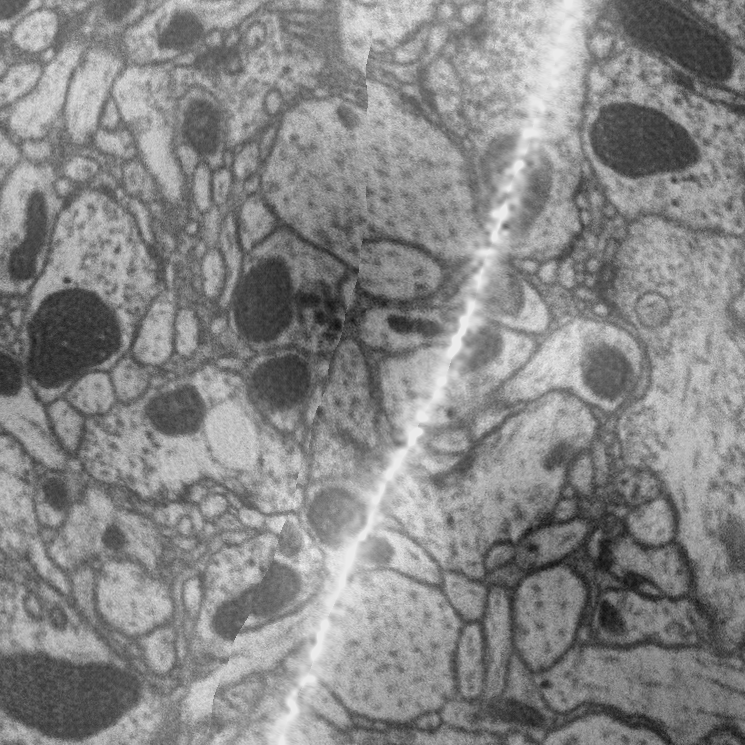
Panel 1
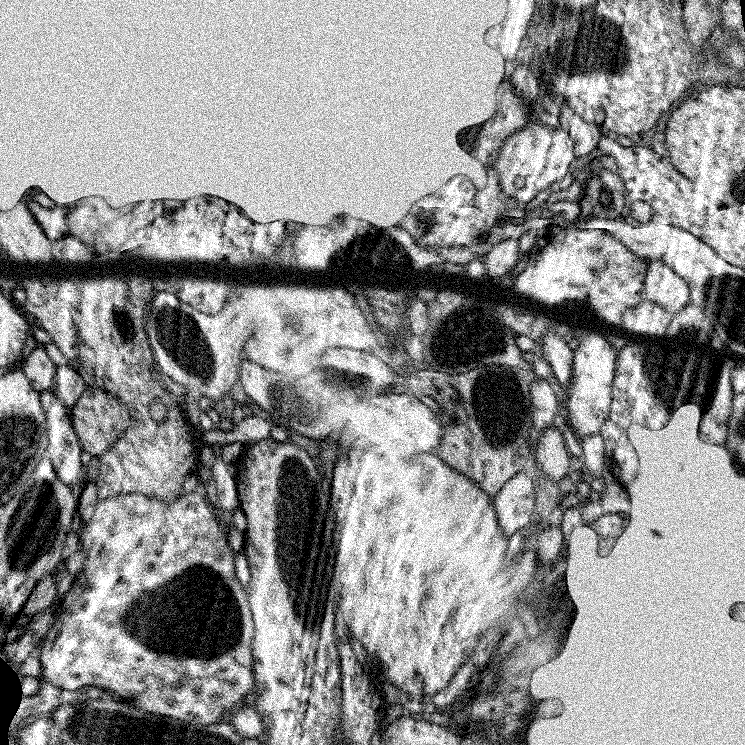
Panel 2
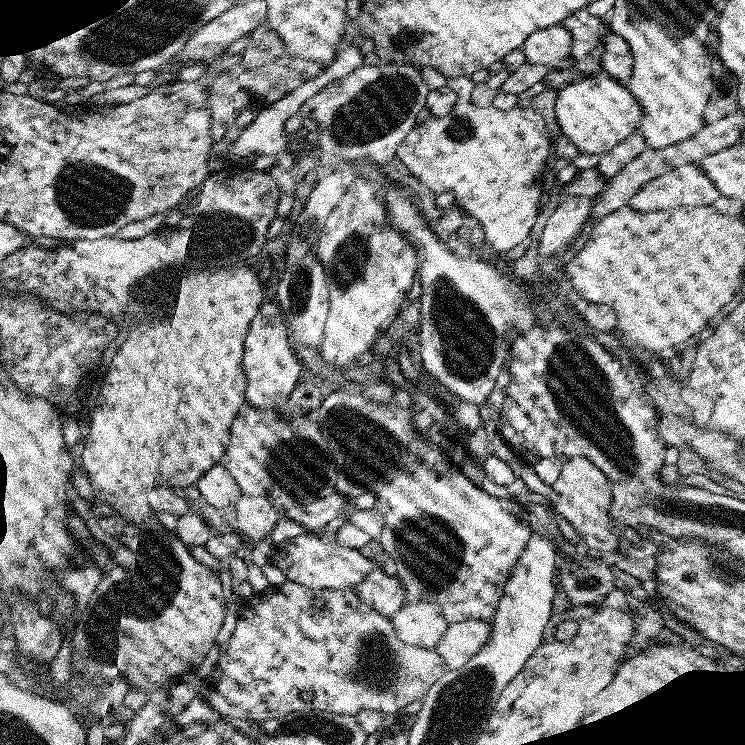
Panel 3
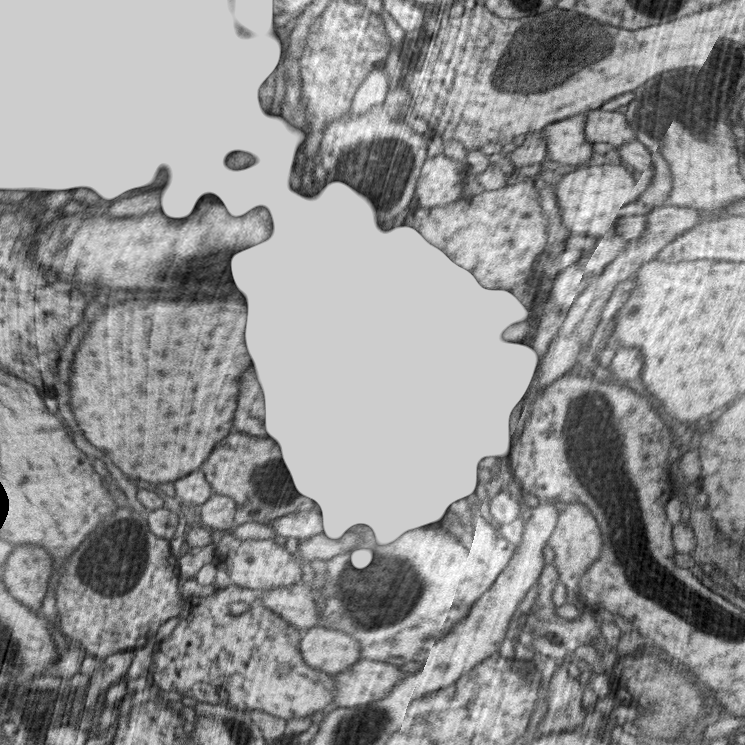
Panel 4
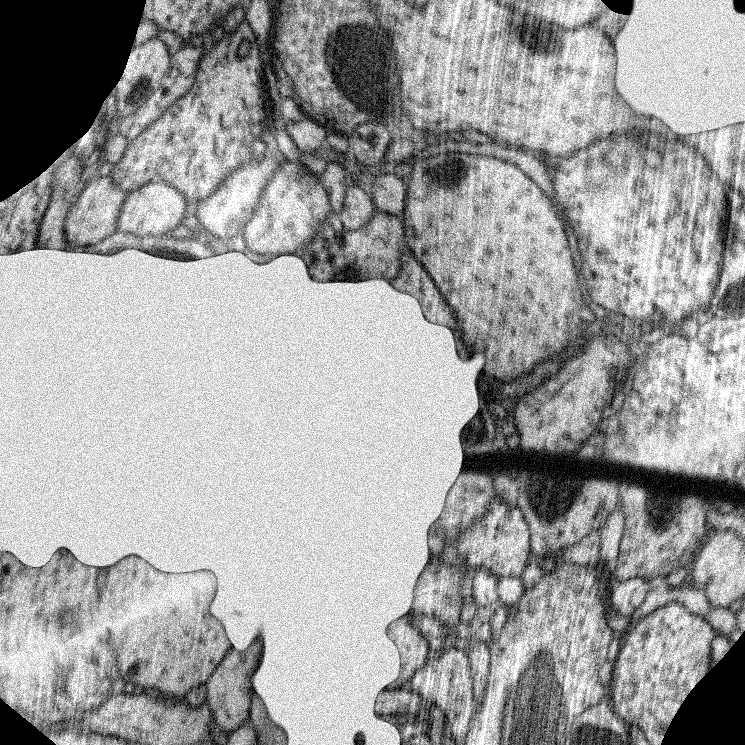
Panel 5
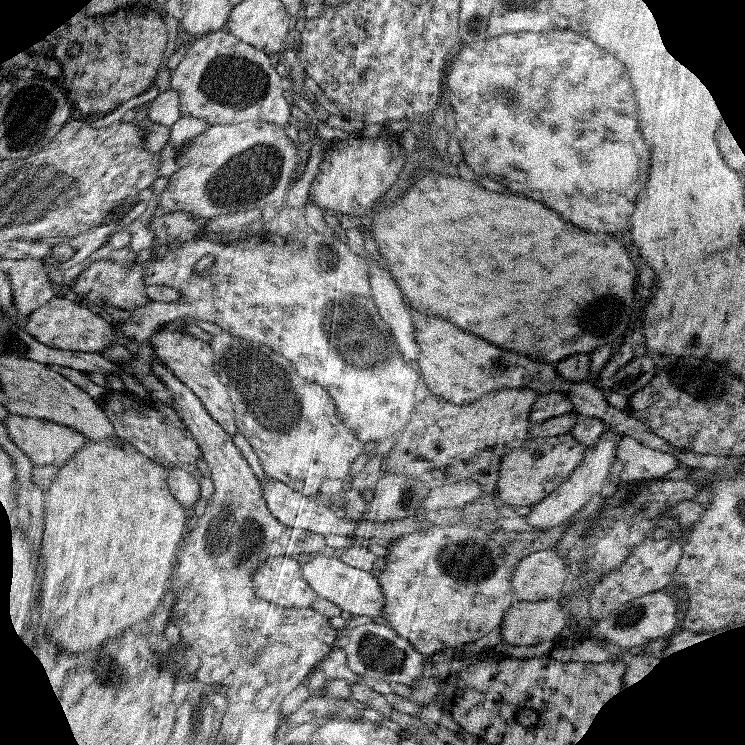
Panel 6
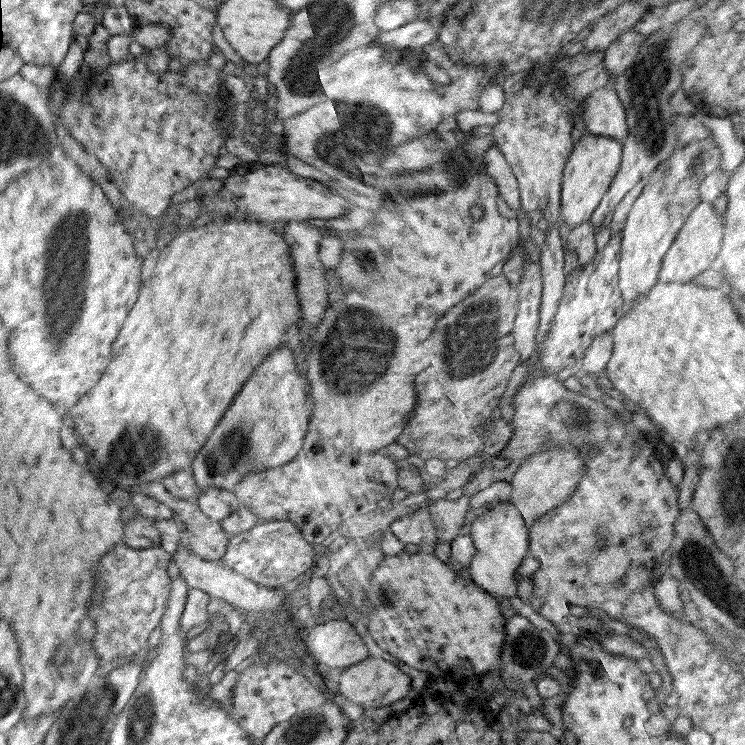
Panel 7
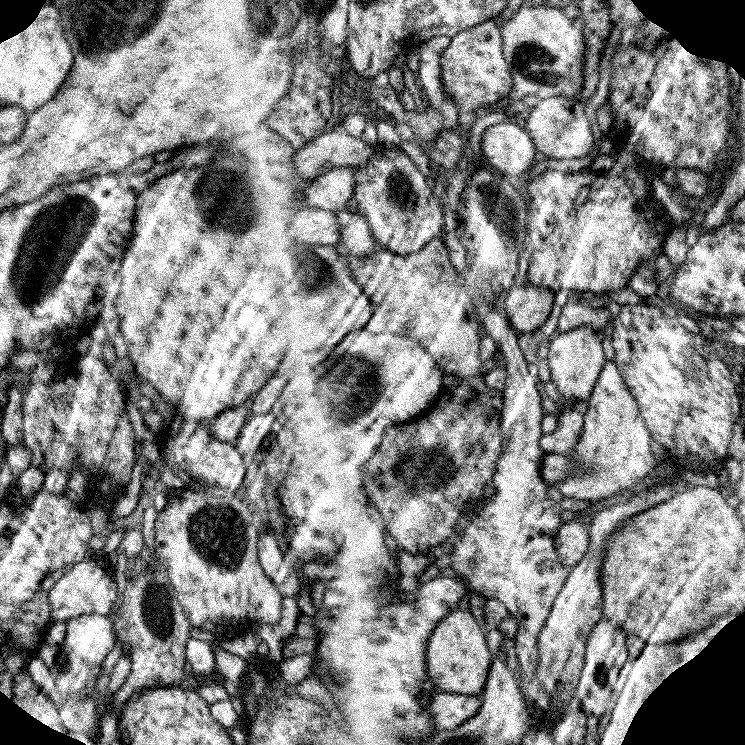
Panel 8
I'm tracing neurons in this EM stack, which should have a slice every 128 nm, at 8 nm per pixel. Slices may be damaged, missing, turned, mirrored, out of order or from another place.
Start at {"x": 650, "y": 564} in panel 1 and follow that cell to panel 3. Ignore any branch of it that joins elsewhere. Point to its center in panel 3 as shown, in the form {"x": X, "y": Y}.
{"x": 587, "y": 33}

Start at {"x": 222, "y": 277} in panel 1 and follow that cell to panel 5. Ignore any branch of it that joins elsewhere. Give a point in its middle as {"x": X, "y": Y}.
{"x": 358, "y": 207}

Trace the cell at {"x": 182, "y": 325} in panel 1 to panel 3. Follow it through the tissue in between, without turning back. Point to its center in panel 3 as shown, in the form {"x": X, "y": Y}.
{"x": 363, "y": 525}

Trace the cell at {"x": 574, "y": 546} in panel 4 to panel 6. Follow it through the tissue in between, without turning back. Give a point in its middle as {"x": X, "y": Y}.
{"x": 276, "y": 579}

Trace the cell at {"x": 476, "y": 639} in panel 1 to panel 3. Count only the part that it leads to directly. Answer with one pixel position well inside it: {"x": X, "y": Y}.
{"x": 685, "y": 186}

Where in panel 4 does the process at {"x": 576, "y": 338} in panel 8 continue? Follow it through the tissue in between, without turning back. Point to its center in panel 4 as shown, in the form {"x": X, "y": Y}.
{"x": 350, "y": 736}

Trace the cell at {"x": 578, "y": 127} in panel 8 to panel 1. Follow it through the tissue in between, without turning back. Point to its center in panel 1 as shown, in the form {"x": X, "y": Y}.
{"x": 67, "y": 422}

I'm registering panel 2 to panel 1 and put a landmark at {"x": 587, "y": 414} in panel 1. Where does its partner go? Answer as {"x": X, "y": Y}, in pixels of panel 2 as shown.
{"x": 182, "y": 291}

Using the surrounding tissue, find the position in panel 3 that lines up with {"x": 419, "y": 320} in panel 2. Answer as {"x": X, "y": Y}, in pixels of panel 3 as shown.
{"x": 366, "y": 394}

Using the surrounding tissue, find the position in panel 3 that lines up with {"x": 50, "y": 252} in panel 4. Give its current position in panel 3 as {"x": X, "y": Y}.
{"x": 81, "y": 275}

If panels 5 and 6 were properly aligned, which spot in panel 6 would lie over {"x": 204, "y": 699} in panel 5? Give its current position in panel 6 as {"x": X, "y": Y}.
{"x": 43, "y": 466}

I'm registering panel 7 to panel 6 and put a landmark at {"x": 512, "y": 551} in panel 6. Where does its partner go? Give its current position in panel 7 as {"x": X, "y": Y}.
{"x": 342, "y": 610}

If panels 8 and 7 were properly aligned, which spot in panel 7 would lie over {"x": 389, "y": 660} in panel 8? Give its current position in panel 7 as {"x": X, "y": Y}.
{"x": 546, "y": 142}

